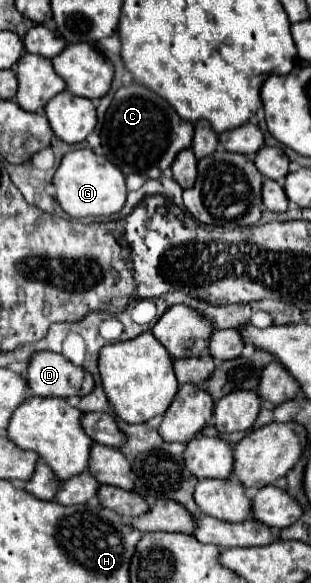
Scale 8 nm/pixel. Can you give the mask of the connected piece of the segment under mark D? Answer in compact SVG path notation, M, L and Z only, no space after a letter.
M41 350L31 356L25 380L35 396L71 398L93 390L93 376L87 370L73 366L67 358L49 350Z

